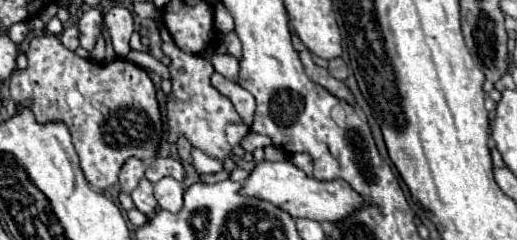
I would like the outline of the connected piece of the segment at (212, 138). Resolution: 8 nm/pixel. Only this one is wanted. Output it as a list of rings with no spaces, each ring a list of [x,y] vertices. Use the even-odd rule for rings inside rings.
[[[171,41],[163,43],[161,49],[171,59],[169,73],[171,73],[173,87],[171,87],[171,93],[167,95],[167,107],[165,107],[167,123],[169,123],[169,141],[185,137],[195,149],[201,149],[205,155],[219,159],[225,163],[225,167],[233,169],[231,167],[233,161],[229,153],[235,145],[239,145],[239,141],[249,133],[249,129],[241,121],[233,103],[211,85],[214,69],[210,60],[189,55]]]

